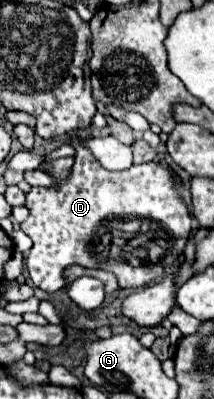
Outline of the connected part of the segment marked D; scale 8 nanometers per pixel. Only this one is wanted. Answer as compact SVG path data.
M72 138L72 146L76 148L72 176L58 182L58 188L30 188L30 192L26 192L26 208L30 210L30 216L20 224L20 228L34 242L26 258L26 268L34 286L46 292L58 292L66 286L64 270L68 266L108 270L118 278L118 284L124 290L136 290L156 282L162 274L170 272L172 264L180 262L186 238L192 232L188 206L174 190L178 176L166 164L158 162L134 164L124 172L110 172L80 144L80 138Z

